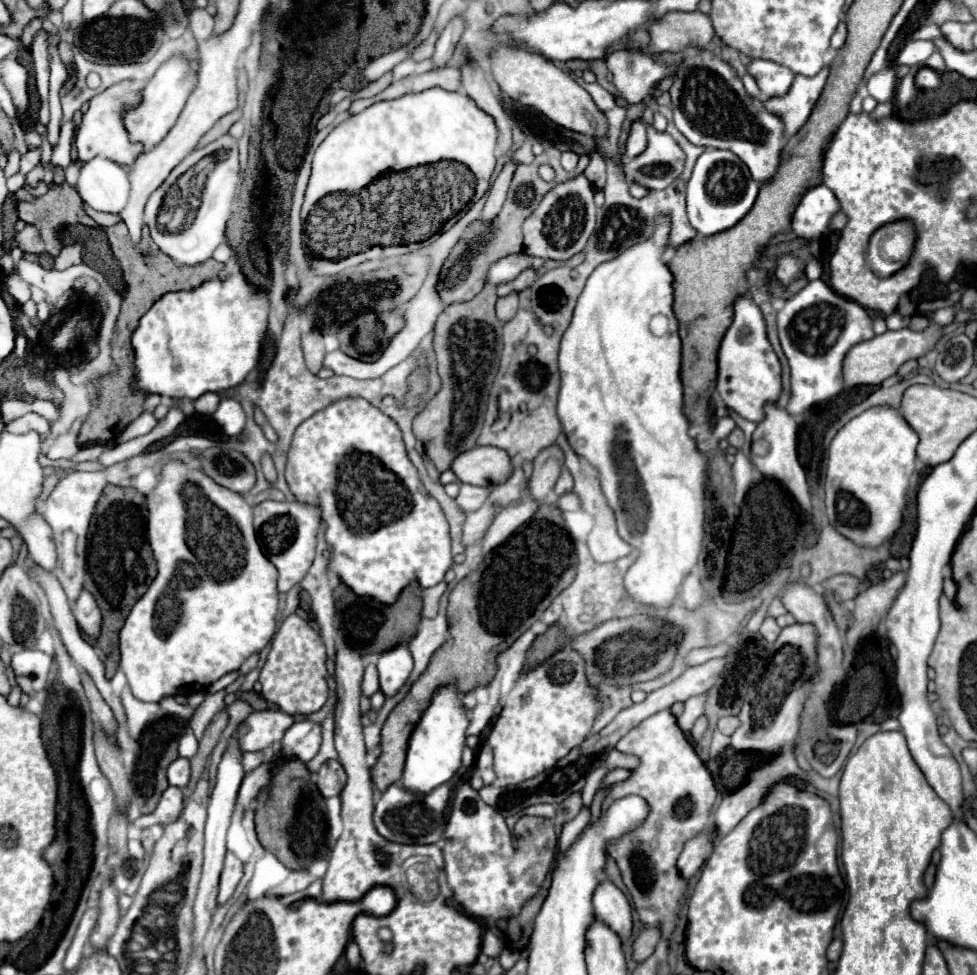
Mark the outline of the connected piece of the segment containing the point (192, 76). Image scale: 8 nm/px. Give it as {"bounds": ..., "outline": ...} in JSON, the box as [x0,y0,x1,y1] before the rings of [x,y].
{"bounds":[124,57,196,151],"outline":[[[172,57],[170,61],[166,61],[156,71],[156,75],[140,89],[140,95],[142,95],[140,105],[126,109],[124,113],[124,127],[128,131],[130,141],[142,143],[144,151],[154,149],[174,127],[194,83],[196,83],[196,63],[192,63],[190,59],[182,59],[182,57]]]}

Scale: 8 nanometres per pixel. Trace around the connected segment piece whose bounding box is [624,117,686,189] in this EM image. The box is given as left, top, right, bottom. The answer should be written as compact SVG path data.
M642 117L639 121L646 125L648 147L642 155L624 163L626 179L636 181L648 189L666 189L684 171L686 155L672 135L656 131Z

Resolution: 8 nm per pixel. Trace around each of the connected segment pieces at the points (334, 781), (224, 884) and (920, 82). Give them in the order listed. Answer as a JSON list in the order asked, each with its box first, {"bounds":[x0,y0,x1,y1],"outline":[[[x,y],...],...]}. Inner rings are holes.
[{"bounds":[316,761,346,797],"outline":[[[328,761],[328,763],[324,763],[324,767],[320,767],[316,785],[324,797],[338,795],[342,791],[344,783],[346,783],[346,775],[344,775],[340,761]]]},{"bounds":[218,853,242,905],"outline":[[[226,853],[226,863],[218,885],[218,905],[224,905],[234,895],[240,879],[242,879],[242,861],[236,859],[232,853]]]},{"bounds":[916,67,940,90],"outline":[[[922,67],[916,73],[916,86],[921,90],[929,89],[929,87],[940,87],[940,75],[930,67]]]}]

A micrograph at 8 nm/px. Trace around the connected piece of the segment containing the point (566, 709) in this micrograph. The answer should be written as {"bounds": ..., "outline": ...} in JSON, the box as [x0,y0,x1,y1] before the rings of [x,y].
{"bounds":[488,647,600,785],"outline":[[[570,647],[554,653],[540,667],[520,675],[488,735],[498,777],[494,785],[516,785],[554,767],[558,759],[586,739],[598,711],[600,701],[594,699],[594,689],[588,687],[584,679],[584,661]]]}

